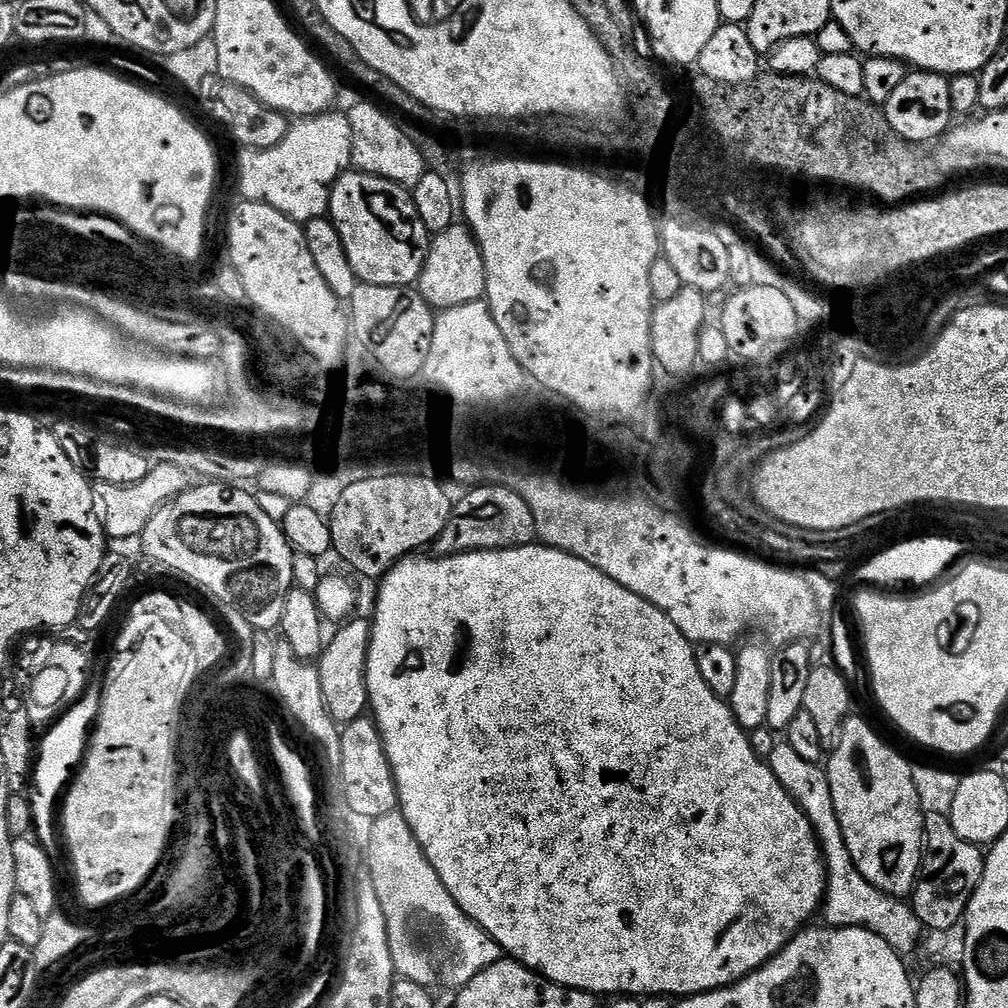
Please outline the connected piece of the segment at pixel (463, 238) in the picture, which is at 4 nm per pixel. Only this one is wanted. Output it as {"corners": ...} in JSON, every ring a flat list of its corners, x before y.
{"corners":[[454,222,446,230,435,233,428,245,428,253,422,266,422,274,418,281,418,291,422,294,424,301,434,310,453,308,454,306,466,306,466,302,484,300,486,296,486,262,482,258,480,243,476,241,476,235,467,223]]}

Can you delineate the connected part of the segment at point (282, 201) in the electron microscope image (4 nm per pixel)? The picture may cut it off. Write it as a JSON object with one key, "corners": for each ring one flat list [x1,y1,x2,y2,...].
{"corners":[[329,110,326,112,320,112,317,116,306,116,297,119,295,123,291,125,286,134,286,138,282,138,282,142,278,142,278,146,270,146,266,150,258,150,257,148,243,149,239,154,240,157,236,160,236,180,240,183,240,192,245,201,250,204,265,204,270,206,274,210,278,210,278,214,286,214,286,218,290,218,298,225,309,224,311,220,323,220,328,216,328,203,330,202,330,194,332,193,332,187,338,177,343,172,349,171,352,163,352,131,350,130,350,122,347,115,343,111,336,112,337,110]]}

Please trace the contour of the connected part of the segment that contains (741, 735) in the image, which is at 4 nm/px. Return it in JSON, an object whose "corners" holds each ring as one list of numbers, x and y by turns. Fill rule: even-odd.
{"corners":[[543,542,524,544,520,548,460,552,457,556,424,555,428,554,411,554,396,561,379,581,376,613,370,616,368,654,364,658,364,689,368,692,371,719,375,720,376,728,380,731,380,743,384,745,388,766,396,783,398,811,406,818,430,866,434,866,438,878,442,878,442,886,446,886,450,898,458,902,458,906,478,927,489,932,511,959,550,978,550,982,558,982,567,988,594,992,600,998,687,998,703,992,713,992,715,988,725,988,728,984,736,983,740,977,749,976,785,948,795,938,796,933,811,921,808,919,815,912,817,915,821,911,824,903,826,873,824,855,820,853,820,841,816,839,816,832,806,814,796,805,794,798,786,794,782,782,774,778,767,759,752,749,752,744,748,741,749,733,734,718,729,701,716,696,714,690,706,686,702,673,698,671,696,649,692,641,684,637,682,630,678,630,674,622,670,622,668,613,658,610,658,606,646,602,626,586,614,582,614,578,590,566,590,562,582,562,582,558,557,548,550,548]]}

